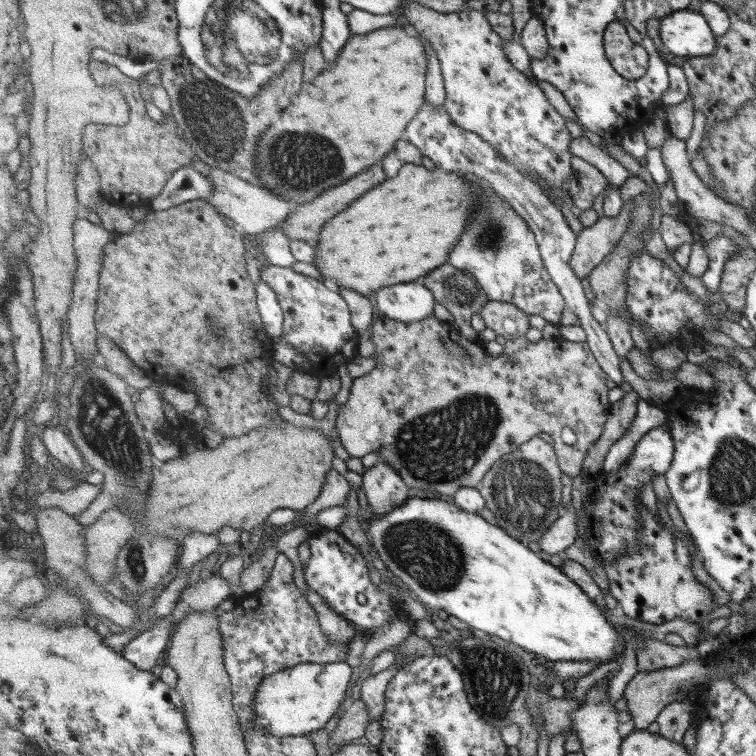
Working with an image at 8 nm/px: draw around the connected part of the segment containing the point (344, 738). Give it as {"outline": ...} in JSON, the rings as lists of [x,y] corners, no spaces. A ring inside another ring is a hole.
{"outline":[[[362,698],[346,706],[341,713],[337,728],[332,732],[328,745],[331,750],[337,750],[351,742],[357,742],[363,738],[367,732],[367,724],[373,723],[369,715],[369,707]]]}

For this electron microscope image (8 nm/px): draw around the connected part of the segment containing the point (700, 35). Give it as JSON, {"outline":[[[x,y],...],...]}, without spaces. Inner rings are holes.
{"outline":[[[697,7],[675,12],[661,20],[661,38],[673,55],[683,59],[711,56],[717,47],[717,35]]]}

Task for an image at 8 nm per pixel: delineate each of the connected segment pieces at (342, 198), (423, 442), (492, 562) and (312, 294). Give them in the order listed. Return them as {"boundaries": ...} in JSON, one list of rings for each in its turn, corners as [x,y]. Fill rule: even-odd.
{"boundaries":[[[[382,162],[377,163],[369,167],[365,172],[356,174],[354,178],[343,182],[343,185],[321,194],[318,198],[295,205],[289,217],[281,224],[281,229],[285,231],[285,235],[287,235],[290,241],[299,239],[315,247],[317,246],[317,242],[319,242],[319,234],[321,234],[321,230],[323,230],[323,224],[325,224],[327,220],[331,220],[335,214],[339,214],[339,210],[345,210],[357,196],[366,194],[369,190],[380,186],[383,182],[386,182],[388,178],[387,171],[385,171]]],[[[431,315],[429,318],[417,322],[401,322],[391,317],[380,316],[371,326],[371,340],[376,345],[376,365],[367,374],[352,380],[350,394],[347,402],[341,406],[337,412],[336,426],[338,436],[342,446],[348,451],[352,457],[360,458],[364,461],[380,457],[385,458],[385,462],[397,470],[397,474],[403,478],[409,488],[417,488],[417,490],[431,490],[431,492],[439,492],[439,494],[455,494],[462,488],[480,487],[477,486],[485,474],[490,472],[495,463],[499,463],[506,455],[515,452],[521,445],[525,445],[533,437],[539,434],[548,434],[554,440],[554,448],[559,454],[559,463],[563,467],[563,472],[567,475],[580,476],[583,463],[590,449],[603,436],[606,429],[606,422],[610,416],[612,409],[611,400],[609,400],[609,392],[607,388],[607,378],[609,378],[606,370],[599,364],[597,358],[593,354],[588,341],[571,342],[565,339],[540,339],[537,342],[531,342],[525,336],[518,339],[511,339],[505,344],[503,354],[493,356],[485,352],[481,346],[477,346],[475,342],[467,340],[467,337],[455,338],[453,332],[449,336],[443,336],[443,332],[449,332],[451,326],[443,324],[443,321]],[[431,334],[437,334],[435,338],[439,338],[437,342],[441,346],[433,348],[433,356],[431,356]]],[[[412,495],[405,504],[395,506],[385,516],[373,514],[367,518],[367,523],[367,531],[373,538],[373,549],[385,567],[432,610],[445,611],[467,626],[485,630],[489,635],[526,649],[531,656],[554,663],[610,663],[623,656],[618,628],[611,624],[602,606],[598,606],[579,583],[498,524],[489,524],[479,513],[463,510],[454,502],[423,500]]],[[[268,266],[261,272],[263,280],[273,286],[273,290],[279,296],[279,302],[284,312],[284,333],[282,340],[290,344],[297,354],[303,354],[309,361],[307,367],[300,372],[305,372],[318,377],[327,378],[336,374],[337,364],[349,363],[358,358],[357,346],[359,346],[359,332],[352,322],[352,314],[349,304],[338,291],[331,290],[326,282],[311,277],[311,275],[299,274],[292,267]]]]}

